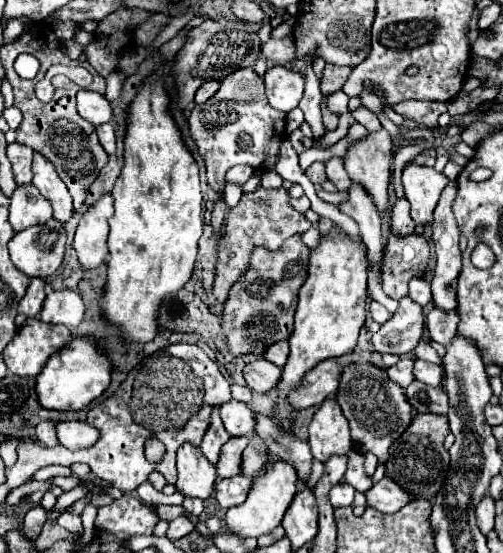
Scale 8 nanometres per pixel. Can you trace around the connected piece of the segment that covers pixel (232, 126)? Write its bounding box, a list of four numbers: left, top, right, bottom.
[190,69,286,191]

